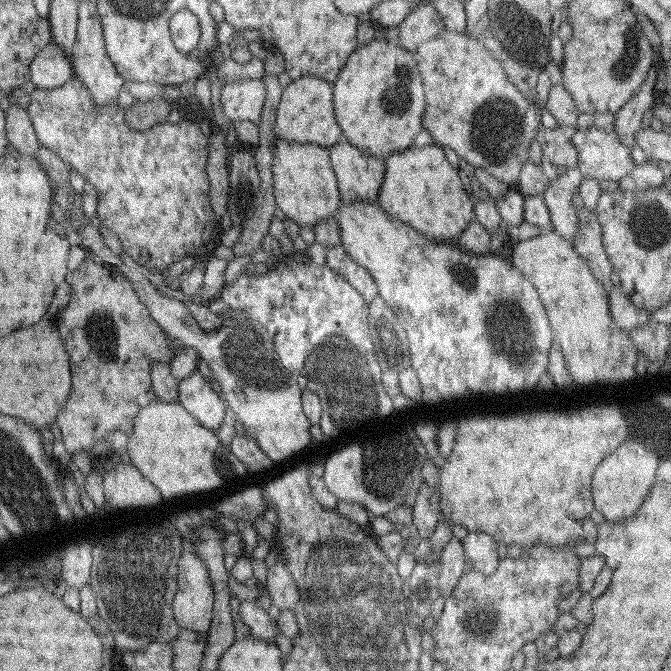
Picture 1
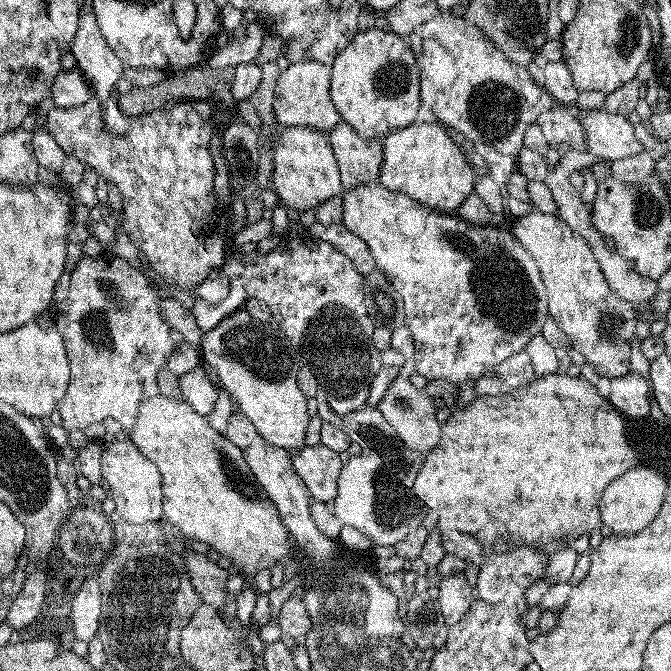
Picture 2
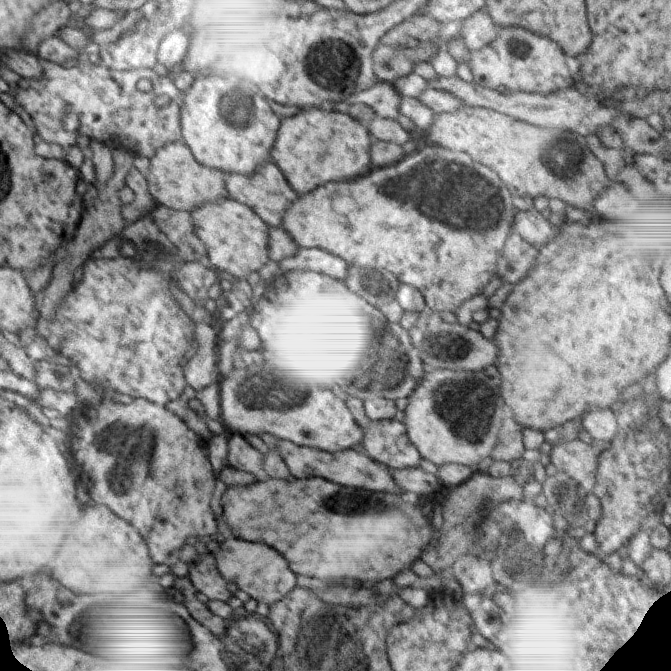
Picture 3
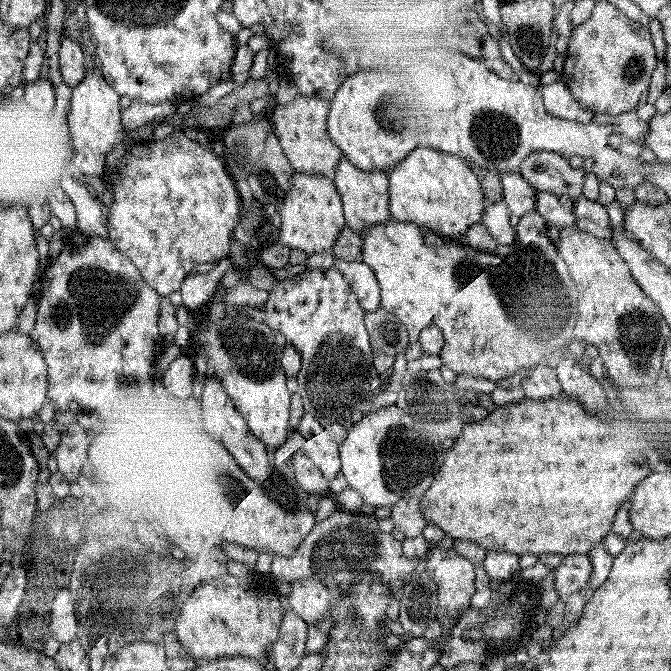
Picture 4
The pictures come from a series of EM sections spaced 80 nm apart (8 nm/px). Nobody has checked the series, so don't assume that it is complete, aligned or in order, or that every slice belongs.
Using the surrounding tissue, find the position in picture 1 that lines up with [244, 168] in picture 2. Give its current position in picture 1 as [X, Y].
[247, 187]

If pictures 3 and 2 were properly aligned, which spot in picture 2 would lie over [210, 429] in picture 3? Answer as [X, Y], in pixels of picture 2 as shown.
[192, 344]

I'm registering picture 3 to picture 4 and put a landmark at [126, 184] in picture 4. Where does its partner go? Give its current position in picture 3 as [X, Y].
[79, 336]

